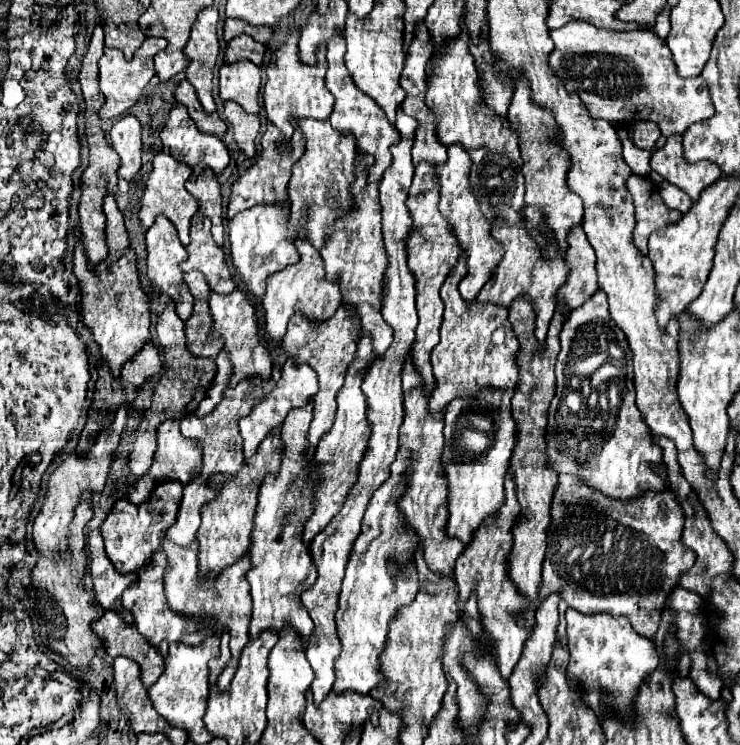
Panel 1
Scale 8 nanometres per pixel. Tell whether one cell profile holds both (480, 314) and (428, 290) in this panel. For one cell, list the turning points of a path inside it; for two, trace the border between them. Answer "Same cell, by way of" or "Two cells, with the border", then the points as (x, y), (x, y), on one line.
Two cells, with the border (432, 352), (432, 349), (436, 347), (440, 340), (439, 332), (443, 323), (443, 312), (445, 309), (440, 289), (450, 271), (454, 269), (461, 254)

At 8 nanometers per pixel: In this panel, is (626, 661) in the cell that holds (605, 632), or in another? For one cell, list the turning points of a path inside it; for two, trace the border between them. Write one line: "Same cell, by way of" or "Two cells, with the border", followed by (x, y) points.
Same cell, by way of (624, 661)

